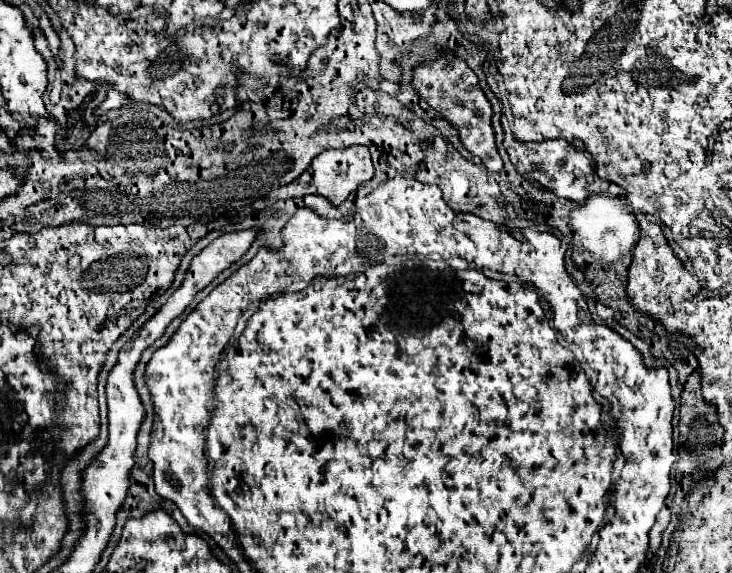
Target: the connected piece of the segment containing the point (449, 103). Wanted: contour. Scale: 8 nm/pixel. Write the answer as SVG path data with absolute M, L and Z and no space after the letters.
M445 51L445 55L441 59L437 59L435 63L423 63L417 69L413 69L413 73L415 73L415 77L413 77L415 91L435 111L439 111L443 119L447 119L453 127L459 129L459 137L461 137L463 145L473 155L477 155L491 173L499 173L503 169L503 161L497 151L495 131L491 125L493 109L491 109L489 99L485 97L485 93L479 87L477 75L467 67L467 63L459 57L455 57L453 53Z

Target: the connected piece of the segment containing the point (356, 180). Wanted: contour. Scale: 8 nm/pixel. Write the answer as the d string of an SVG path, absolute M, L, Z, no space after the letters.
M353 145L353 147L347 147L347 149L327 149L311 161L311 165L301 173L299 179L271 191L267 195L267 199L261 199L259 207L265 207L267 203L275 203L279 199L301 197L301 195L307 195L307 193L319 193L319 195L327 197L333 205L341 205L359 185L369 183L373 179L373 173L375 173L375 169L373 169L373 163L371 163L369 149L365 145Z

